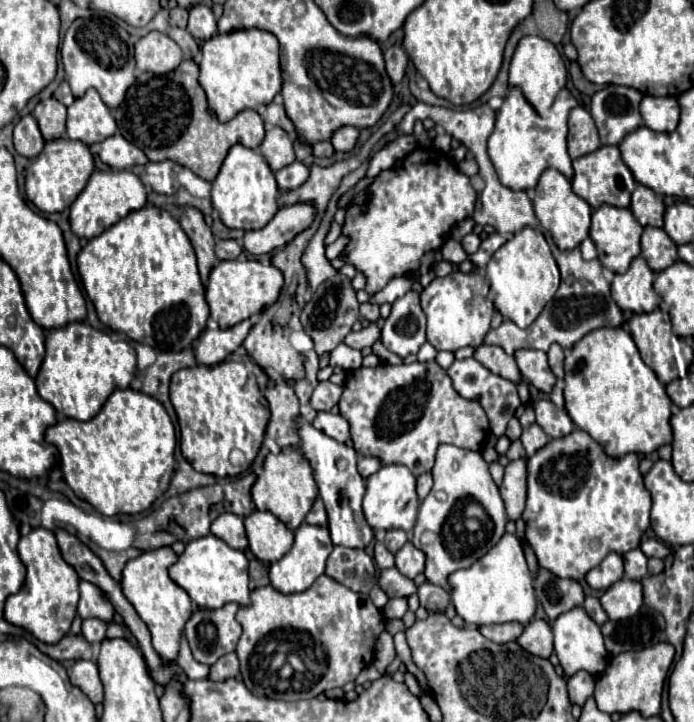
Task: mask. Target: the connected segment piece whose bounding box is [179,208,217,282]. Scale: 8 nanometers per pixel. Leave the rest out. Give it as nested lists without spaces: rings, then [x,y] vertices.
[[[185,208],[185,212],[179,214],[179,224],[181,224],[181,228],[185,230],[185,234],[189,236],[191,244],[195,248],[201,280],[207,282],[211,268],[217,264],[217,258],[215,258],[215,252],[213,252],[213,246],[215,246],[213,232],[207,226],[201,210],[197,210],[197,208]]]

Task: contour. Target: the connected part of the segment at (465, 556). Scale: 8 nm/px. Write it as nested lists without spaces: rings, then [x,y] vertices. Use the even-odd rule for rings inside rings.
[[[441,444],[431,474],[435,484],[429,496],[419,506],[419,516],[413,528],[411,542],[427,556],[425,572],[423,572],[425,578],[431,584],[437,584],[451,592],[453,588],[449,584],[449,576],[457,570],[471,568],[501,540],[501,536],[505,534],[507,514],[503,508],[499,488],[495,486],[489,474],[489,464],[481,458],[481,452],[463,450],[451,444]],[[465,506],[479,506],[481,516],[467,518]],[[425,530],[437,534],[437,540],[433,540],[431,544],[421,544],[421,536]]]

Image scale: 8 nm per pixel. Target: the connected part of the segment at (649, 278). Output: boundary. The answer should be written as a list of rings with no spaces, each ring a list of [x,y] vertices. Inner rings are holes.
[[[637,256],[627,272],[615,274],[615,280],[611,284],[611,296],[623,312],[655,310],[661,298],[653,290],[653,278],[655,272],[641,256]]]

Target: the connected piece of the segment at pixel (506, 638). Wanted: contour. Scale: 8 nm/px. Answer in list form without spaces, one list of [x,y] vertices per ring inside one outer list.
[[[509,622],[509,624],[489,624],[489,626],[479,626],[479,632],[493,640],[493,642],[511,642],[517,640],[517,636],[521,634],[523,624],[519,622]]]

